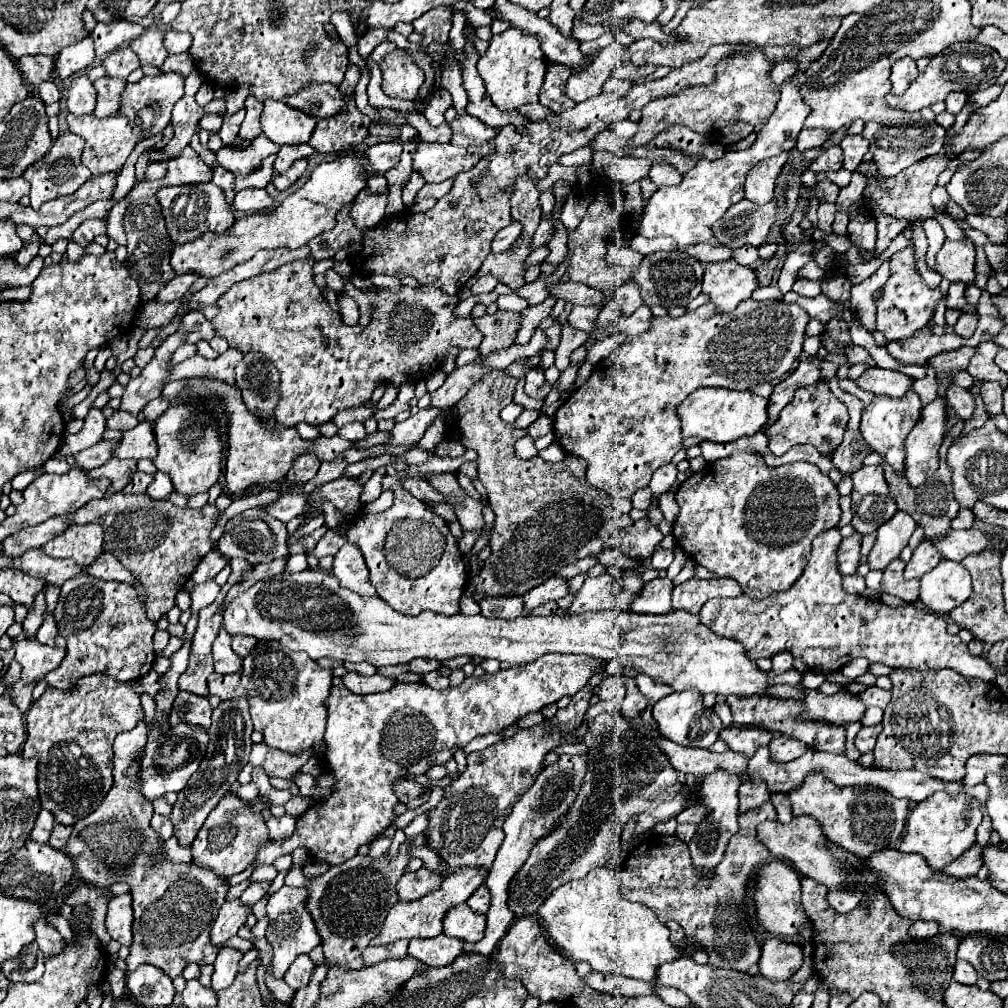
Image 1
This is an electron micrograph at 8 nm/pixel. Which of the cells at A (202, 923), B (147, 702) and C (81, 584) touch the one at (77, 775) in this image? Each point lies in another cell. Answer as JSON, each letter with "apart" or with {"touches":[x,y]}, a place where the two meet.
{"A":{"touches":[111,773]},"B":{"touches":[141,706]},"C":{"touches":[83,677]}}

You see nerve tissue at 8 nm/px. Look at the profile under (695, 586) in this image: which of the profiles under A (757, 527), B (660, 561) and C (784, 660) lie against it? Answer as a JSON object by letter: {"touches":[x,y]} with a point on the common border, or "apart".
{"A":{"touches":[734,579]},"B":"apart","C":"apart"}

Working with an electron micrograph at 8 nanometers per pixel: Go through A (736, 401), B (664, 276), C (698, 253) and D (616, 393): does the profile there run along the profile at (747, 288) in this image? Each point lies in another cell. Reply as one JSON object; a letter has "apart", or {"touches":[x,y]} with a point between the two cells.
{"A":"apart","B":{"touches":[702,278]},"C":{"touches":[717,261]},"D":{"touches":[728,311]}}

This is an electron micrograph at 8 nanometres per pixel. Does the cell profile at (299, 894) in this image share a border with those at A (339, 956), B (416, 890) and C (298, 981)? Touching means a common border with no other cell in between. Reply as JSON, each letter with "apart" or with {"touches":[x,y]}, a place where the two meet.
{"A":{"touches":[312,916]},"B":"apart","C":{"touches":[292,963]}}

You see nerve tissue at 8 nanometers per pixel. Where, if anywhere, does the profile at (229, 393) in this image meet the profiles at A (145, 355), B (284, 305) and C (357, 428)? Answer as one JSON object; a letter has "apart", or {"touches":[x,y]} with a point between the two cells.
{"A":"apart","B":{"touches":[285,426]},"C":{"touches":[345,439]}}

